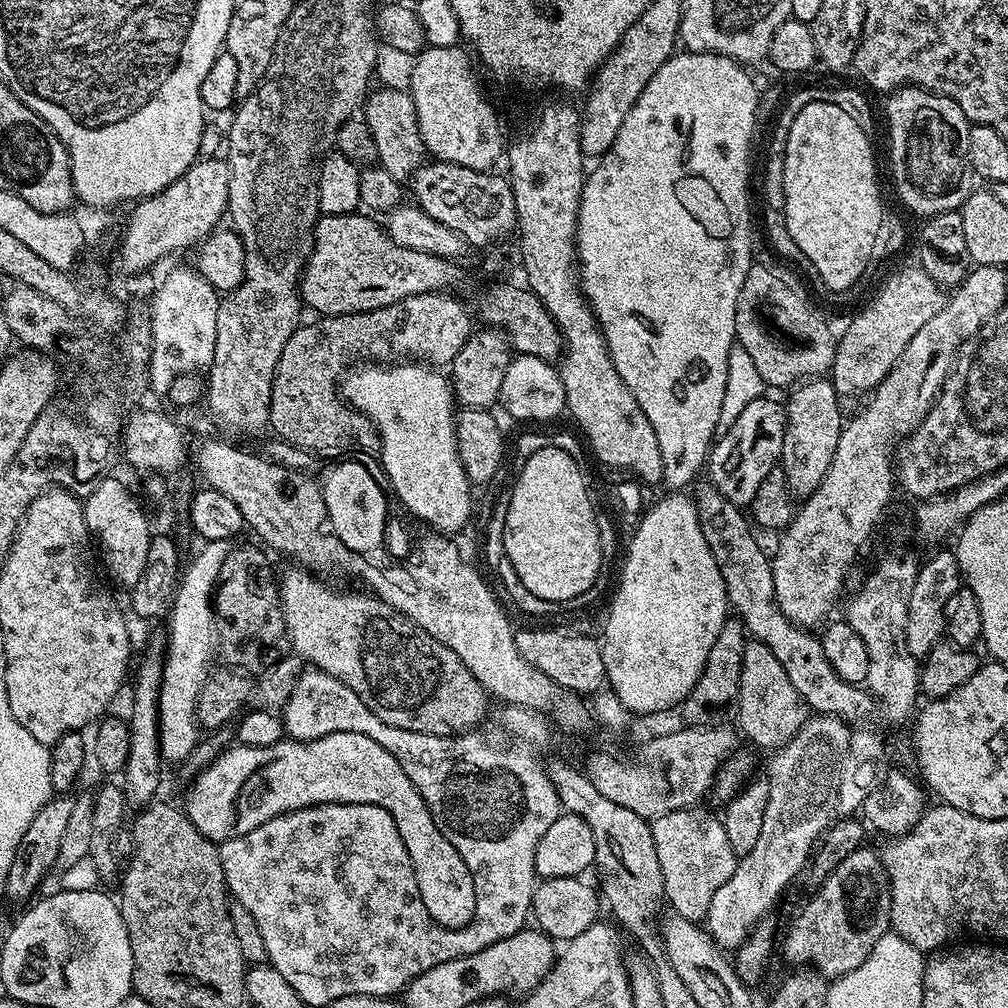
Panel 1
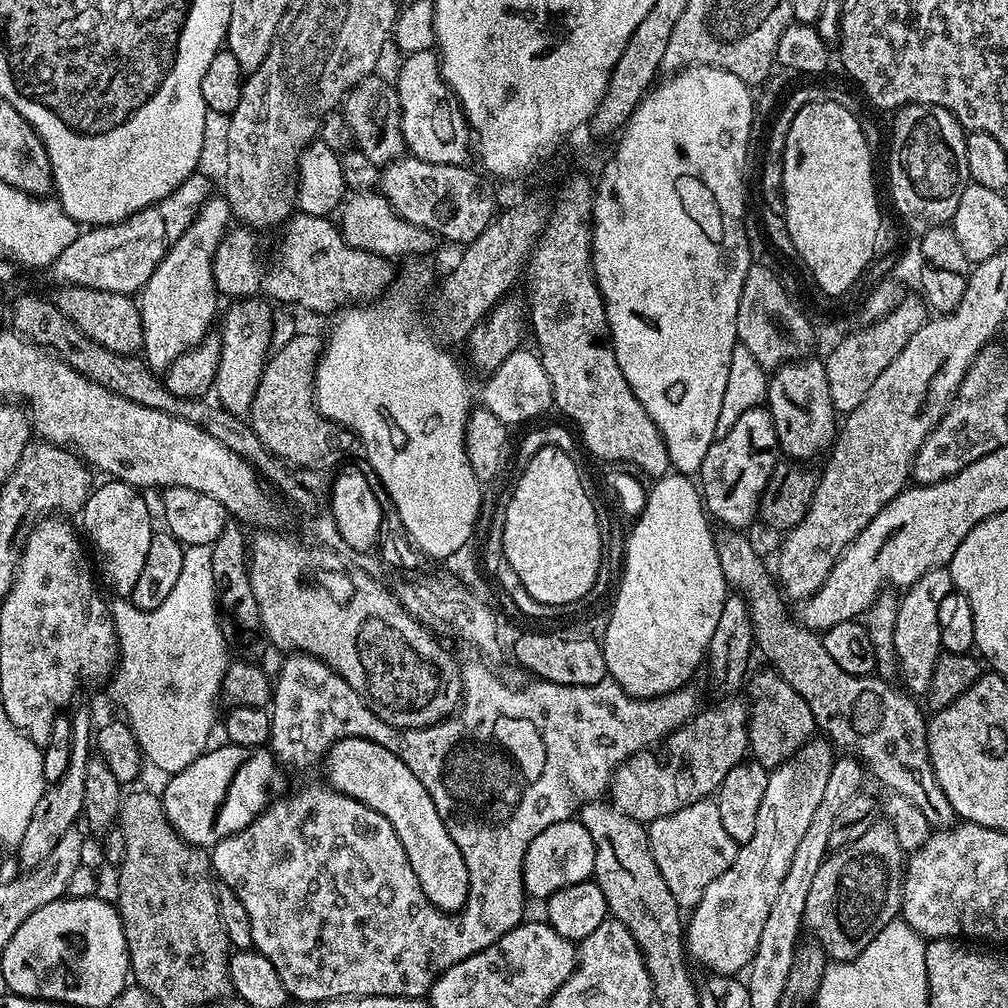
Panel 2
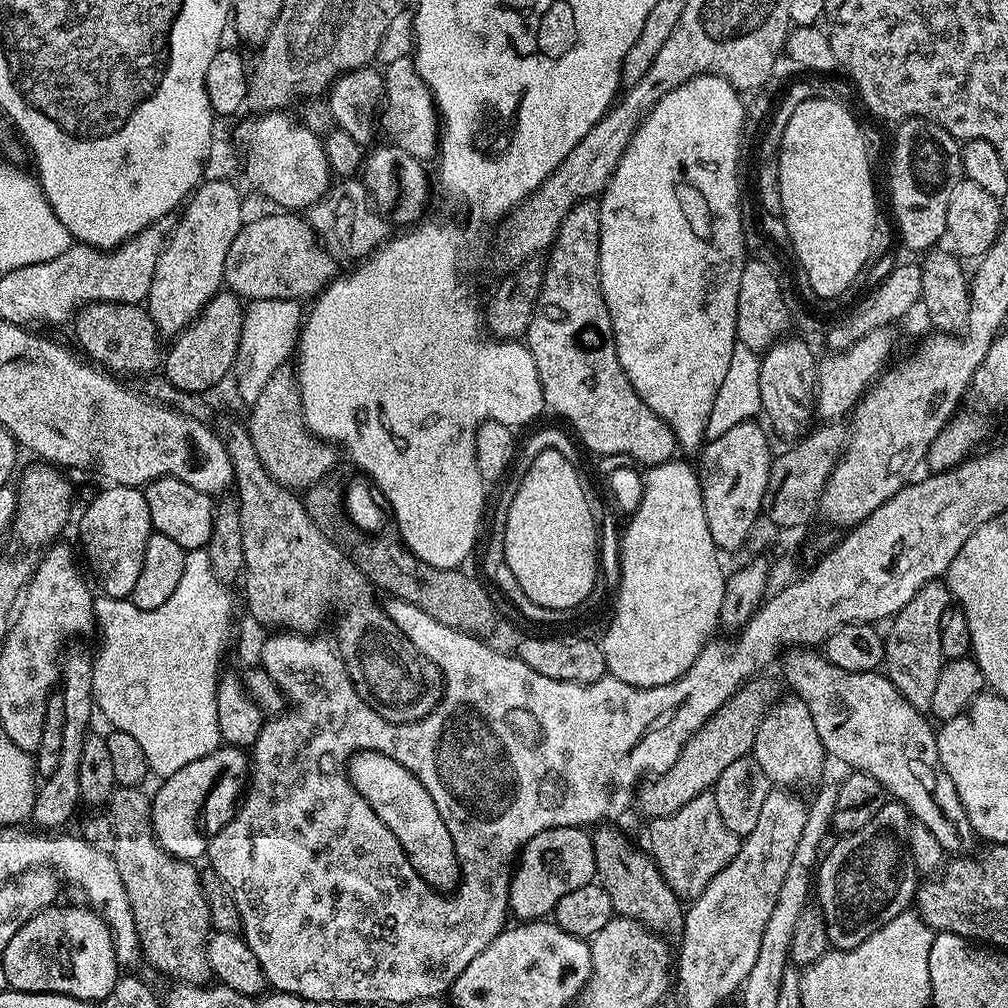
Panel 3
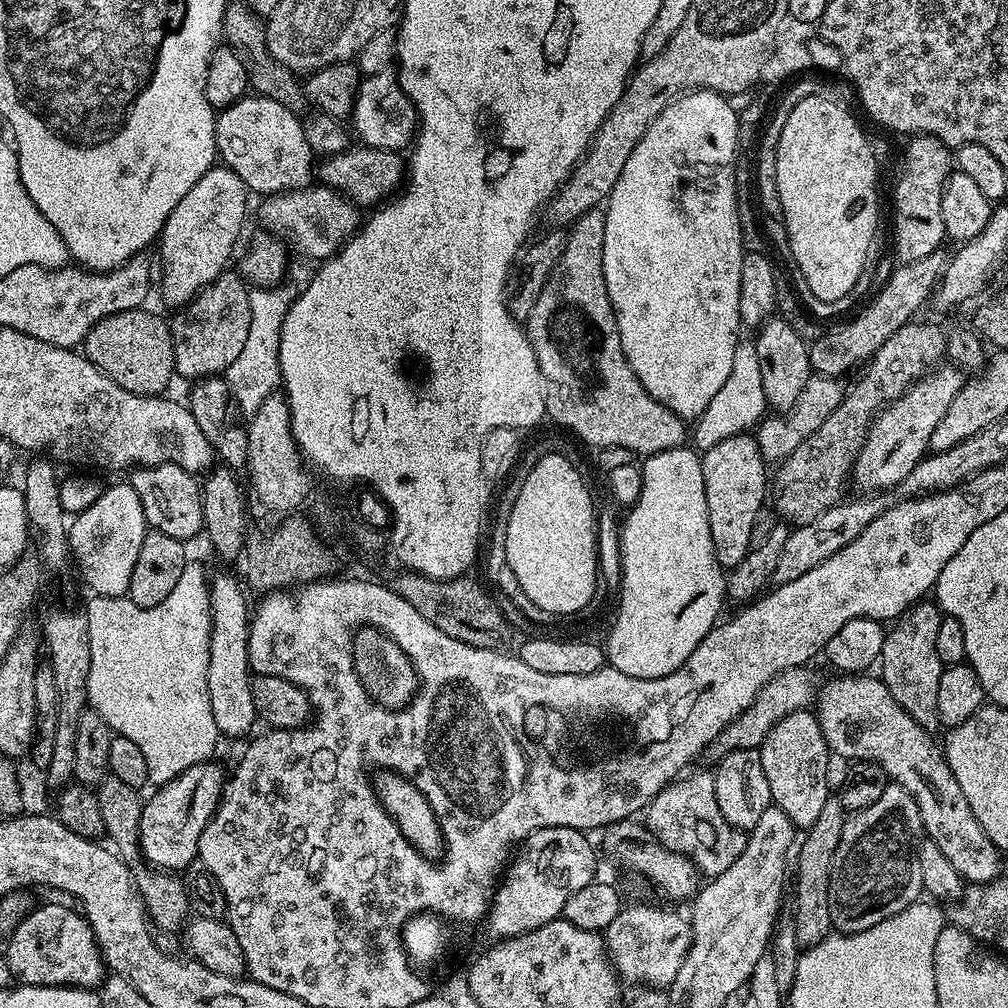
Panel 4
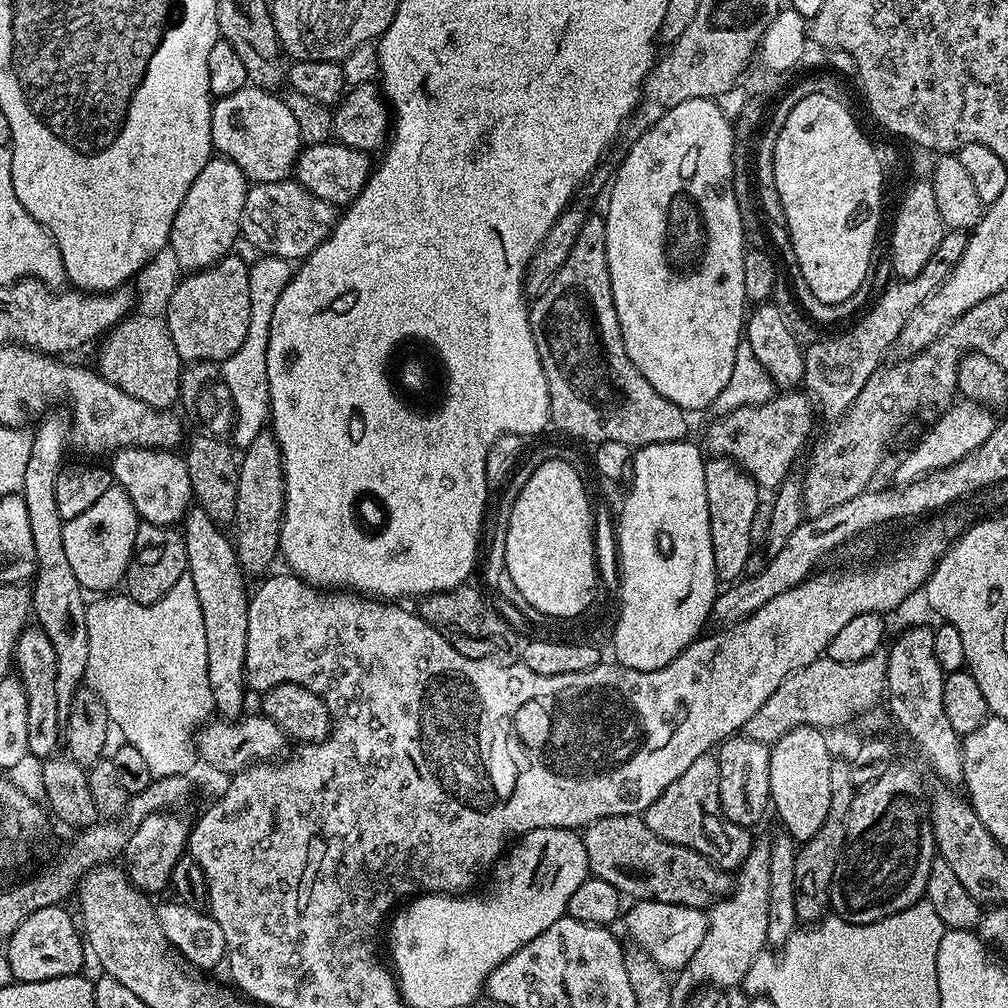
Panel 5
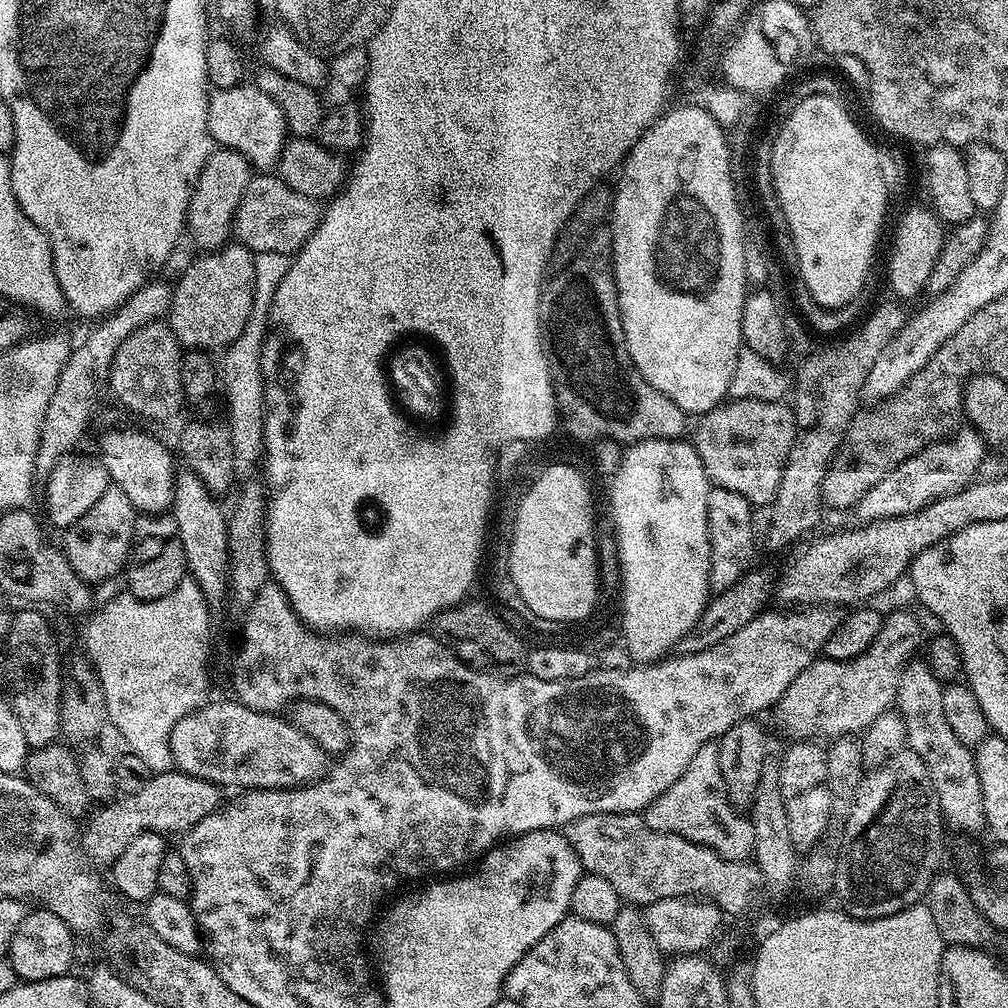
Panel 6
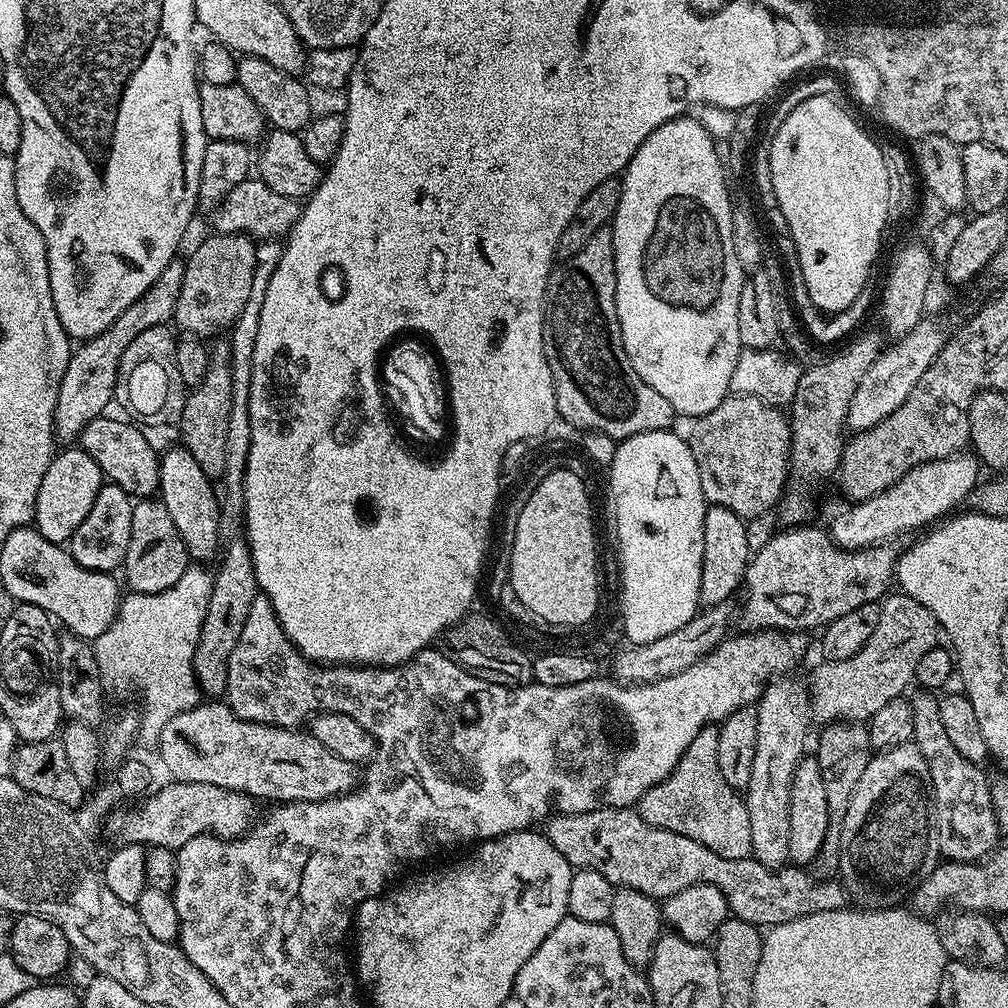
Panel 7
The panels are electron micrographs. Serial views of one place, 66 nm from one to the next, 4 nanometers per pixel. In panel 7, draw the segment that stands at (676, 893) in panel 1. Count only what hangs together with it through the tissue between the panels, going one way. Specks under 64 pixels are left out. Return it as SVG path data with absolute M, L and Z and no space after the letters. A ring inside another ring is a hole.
M719 727L704 728L690 742L678 766L662 782L658 782L640 799L638 811L646 823L655 828L686 834L694 842L702 842L714 854L731 860L747 860L752 856L750 814L745 797L722 778L718 770Z

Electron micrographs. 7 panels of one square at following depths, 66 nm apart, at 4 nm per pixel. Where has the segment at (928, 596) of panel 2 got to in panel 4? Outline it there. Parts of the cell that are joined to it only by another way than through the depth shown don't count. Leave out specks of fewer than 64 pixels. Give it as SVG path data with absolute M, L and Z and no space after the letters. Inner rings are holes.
M917 602L885 631L882 654L878 661L879 679L894 694L894 702L914 722L932 730L940 724L938 718L938 678L942 678L946 665L938 658L938 626L942 619L940 605L935 602Z

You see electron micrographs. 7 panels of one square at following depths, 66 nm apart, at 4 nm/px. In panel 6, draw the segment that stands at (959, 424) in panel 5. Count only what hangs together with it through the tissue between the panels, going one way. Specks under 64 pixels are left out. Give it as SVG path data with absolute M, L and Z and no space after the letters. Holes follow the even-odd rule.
M961 426L951 436L927 444L917 456L906 458L878 486L866 490L866 494L851 508L851 515L856 515L861 525L873 520L886 520L895 516L905 516L916 512L944 496L960 492L973 483L983 469L986 459L986 443L983 437L971 426Z

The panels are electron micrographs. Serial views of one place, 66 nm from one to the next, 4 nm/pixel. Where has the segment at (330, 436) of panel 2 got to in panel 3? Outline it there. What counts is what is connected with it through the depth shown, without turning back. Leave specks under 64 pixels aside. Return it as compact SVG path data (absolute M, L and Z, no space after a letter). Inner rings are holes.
M291 363L281 365L274 374L266 381L266 386L262 389L262 394L258 395L258 400L250 405L252 412L246 419L246 427L250 438L254 442L254 450L258 450L258 458L262 458L262 466L266 466L268 473L277 480L283 488L293 490L307 490L311 484L318 482L329 471L337 467L337 449L319 436L314 436L312 431L304 425L304 415L302 414L302 402L300 401L300 386L296 383L294 368Z

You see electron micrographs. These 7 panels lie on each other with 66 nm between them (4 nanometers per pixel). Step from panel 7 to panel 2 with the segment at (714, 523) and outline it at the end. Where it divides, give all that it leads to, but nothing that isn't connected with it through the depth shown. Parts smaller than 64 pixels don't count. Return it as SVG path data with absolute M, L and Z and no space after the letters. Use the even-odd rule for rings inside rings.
M764 406L746 410L746 414L742 414L742 418L734 422L734 426L730 426L730 434L726 434L726 438L715 440L710 450L706 450L706 458L698 473L698 487L702 493L707 515L717 525L720 523L720 526L728 530L744 530L757 519L760 511L760 495L766 490L766 482L778 463L779 452L780 443L774 434L772 415Z

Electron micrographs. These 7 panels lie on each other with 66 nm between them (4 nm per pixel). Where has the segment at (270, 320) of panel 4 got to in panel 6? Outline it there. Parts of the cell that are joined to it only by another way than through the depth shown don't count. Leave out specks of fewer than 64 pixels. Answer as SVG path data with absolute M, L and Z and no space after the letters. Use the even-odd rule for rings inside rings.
M274 251L257 252L254 258L254 296L251 299L250 315L246 318L242 334L223 351L218 370L229 412L226 423L234 457L234 472L236 478L242 482L255 475L254 470L256 468L257 471L263 455L264 383L261 381L261 347L264 345L274 291L291 264L289 257Z

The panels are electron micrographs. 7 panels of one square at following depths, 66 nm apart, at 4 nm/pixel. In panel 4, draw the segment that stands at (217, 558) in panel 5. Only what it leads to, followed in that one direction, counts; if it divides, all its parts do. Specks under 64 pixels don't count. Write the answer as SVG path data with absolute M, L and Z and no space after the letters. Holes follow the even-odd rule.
M220 572L211 577L208 585L208 601L210 602L210 670L206 670L206 690L210 690L210 710L214 714L214 726L218 726L221 737L247 737L258 717L254 710L254 694L252 693L252 676L248 666L248 629L250 627L250 604L244 597L245 589L228 572Z

